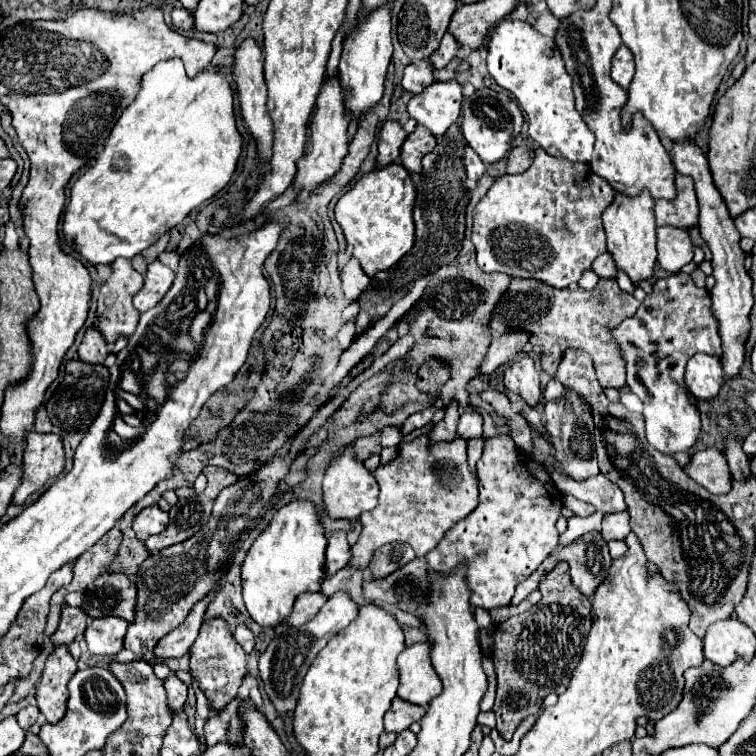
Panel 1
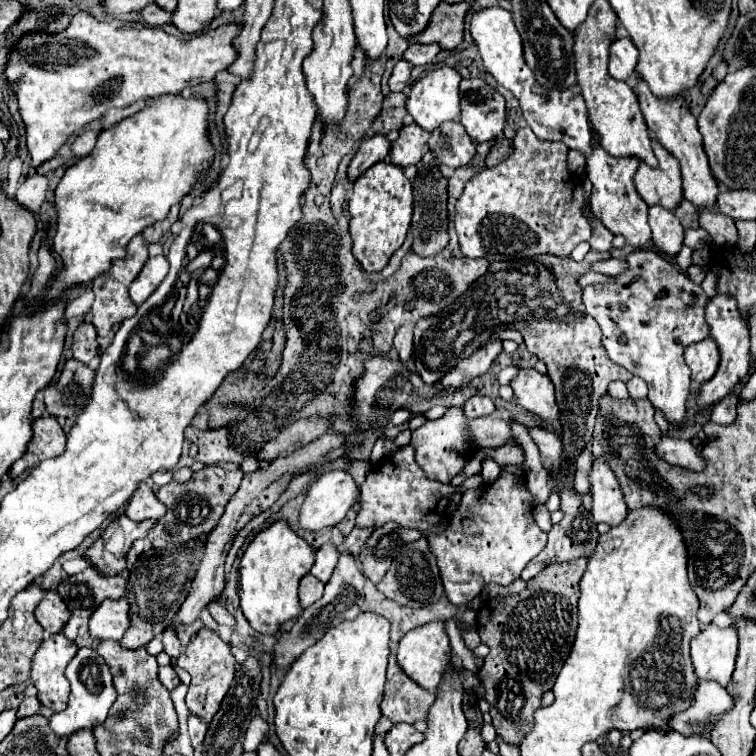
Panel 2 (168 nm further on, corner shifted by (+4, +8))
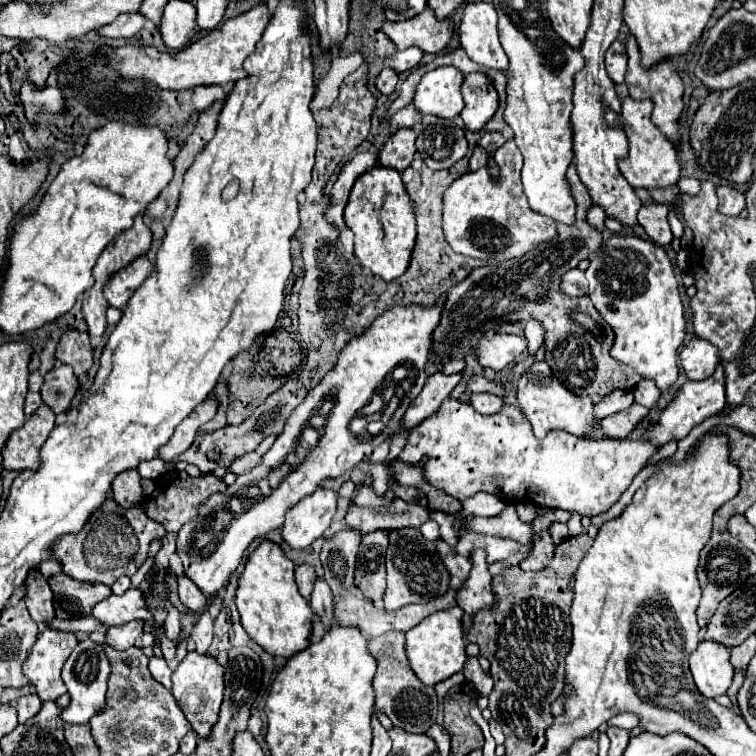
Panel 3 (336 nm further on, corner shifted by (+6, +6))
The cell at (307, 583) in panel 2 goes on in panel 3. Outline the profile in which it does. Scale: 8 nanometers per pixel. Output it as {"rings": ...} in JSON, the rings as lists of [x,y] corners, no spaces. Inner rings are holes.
{"rings":[[[302,564],[302,566],[296,568],[296,584],[298,584],[298,592],[300,592],[306,600],[310,598],[310,592],[312,592],[312,586],[314,586],[314,578],[316,578],[314,566]]]}

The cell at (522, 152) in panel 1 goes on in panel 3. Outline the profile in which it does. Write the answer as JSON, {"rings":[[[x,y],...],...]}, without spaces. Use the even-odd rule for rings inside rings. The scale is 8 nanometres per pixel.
{"rings":[[[476,146],[476,148],[474,148],[474,154],[472,154],[472,158],[470,158],[470,170],[474,172],[474,170],[478,170],[478,168],[484,168],[484,166],[488,164],[488,160],[490,160],[490,154],[488,154],[482,146]]]}

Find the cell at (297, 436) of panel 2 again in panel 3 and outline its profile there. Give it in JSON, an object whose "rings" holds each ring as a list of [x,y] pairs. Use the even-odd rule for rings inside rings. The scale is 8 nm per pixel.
{"rings":[[[268,436],[256,450],[252,450],[252,452],[248,452],[248,454],[244,454],[244,456],[238,456],[234,462],[232,462],[232,466],[230,466],[230,472],[234,472],[234,474],[246,474],[246,472],[250,472],[252,468],[256,468],[256,464],[262,460],[262,456],[270,450],[270,446],[274,444],[274,438],[276,436]]]}

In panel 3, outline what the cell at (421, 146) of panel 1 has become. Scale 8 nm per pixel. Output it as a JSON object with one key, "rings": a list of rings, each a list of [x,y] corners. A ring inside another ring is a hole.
{"rings":[[[400,128],[380,150],[380,154],[378,154],[380,164],[394,168],[398,172],[404,172],[416,154],[414,142],[416,142],[414,130],[412,128]]]}

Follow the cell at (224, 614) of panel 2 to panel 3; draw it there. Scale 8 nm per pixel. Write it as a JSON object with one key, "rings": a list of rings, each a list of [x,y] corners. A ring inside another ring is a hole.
{"rings":[[[186,576],[178,578],[178,596],[182,604],[192,612],[206,612],[208,608],[208,596],[202,590],[198,590],[198,586]]]}

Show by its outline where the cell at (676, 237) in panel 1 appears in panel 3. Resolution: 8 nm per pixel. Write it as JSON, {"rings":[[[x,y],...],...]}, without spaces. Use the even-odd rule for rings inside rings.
{"rings":[[[634,188],[634,192],[642,201],[642,208],[638,212],[638,224],[646,230],[652,242],[656,242],[658,246],[668,246],[674,238],[668,224],[670,208],[666,204],[656,202],[644,188]]]}

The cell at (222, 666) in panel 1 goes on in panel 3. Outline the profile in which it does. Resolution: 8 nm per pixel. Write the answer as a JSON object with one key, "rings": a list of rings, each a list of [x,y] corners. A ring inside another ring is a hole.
{"rings":[[[188,652],[188,656],[176,666],[172,676],[172,694],[180,706],[180,710],[186,714],[190,726],[194,732],[202,738],[206,738],[212,730],[212,726],[218,722],[218,712],[222,704],[222,690],[224,690],[224,666],[218,664],[216,658],[208,654]]]}

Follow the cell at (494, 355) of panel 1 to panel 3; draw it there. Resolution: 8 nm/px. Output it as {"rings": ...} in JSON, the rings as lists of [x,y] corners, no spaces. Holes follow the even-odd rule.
{"rings":[[[462,372],[458,374],[434,374],[426,380],[422,392],[418,394],[418,398],[410,404],[410,408],[406,410],[404,418],[402,418],[402,428],[414,428],[418,422],[422,422],[424,418],[428,418],[430,414],[434,414],[442,402],[450,396],[450,392],[454,390],[454,386],[462,380]]]}

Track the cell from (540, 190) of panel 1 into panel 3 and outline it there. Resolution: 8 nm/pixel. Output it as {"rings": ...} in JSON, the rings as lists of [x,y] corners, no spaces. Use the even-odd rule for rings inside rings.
{"rings":[[[510,136],[504,146],[494,152],[496,166],[500,168],[498,182],[492,180],[486,168],[476,172],[466,172],[444,192],[444,234],[446,242],[454,252],[484,260],[484,262],[504,262],[510,258],[520,258],[534,250],[542,242],[550,242],[558,236],[556,220],[538,212],[532,212],[520,182],[522,154]]]}

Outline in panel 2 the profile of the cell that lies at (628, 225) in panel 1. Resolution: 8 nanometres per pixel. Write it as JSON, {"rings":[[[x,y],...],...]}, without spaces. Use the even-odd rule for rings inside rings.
{"rings":[[[592,132],[592,156],[586,156],[588,180],[592,182],[592,194],[590,194],[592,214],[600,218],[612,234],[622,234],[626,238],[626,244],[634,248],[642,248],[650,240],[648,206],[644,204],[632,182],[638,164],[640,160],[636,160],[634,156],[632,158],[608,156],[604,148],[600,148],[600,138],[596,136],[596,132]]]}

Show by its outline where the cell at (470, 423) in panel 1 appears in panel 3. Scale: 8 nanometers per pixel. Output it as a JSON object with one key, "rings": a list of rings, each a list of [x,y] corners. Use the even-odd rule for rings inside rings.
{"rings":[[[470,394],[470,406],[480,414],[496,414],[502,404],[502,398],[494,394]]]}

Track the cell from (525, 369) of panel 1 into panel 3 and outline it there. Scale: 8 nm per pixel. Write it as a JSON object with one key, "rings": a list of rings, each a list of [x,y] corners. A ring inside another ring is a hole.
{"rings":[[[534,362],[530,370],[526,370],[518,382],[518,402],[524,412],[524,416],[530,420],[534,428],[536,438],[546,438],[550,430],[564,430],[576,436],[592,434],[596,432],[594,428],[594,416],[592,408],[594,404],[590,398],[574,398],[552,374],[550,366],[546,362]]]}

